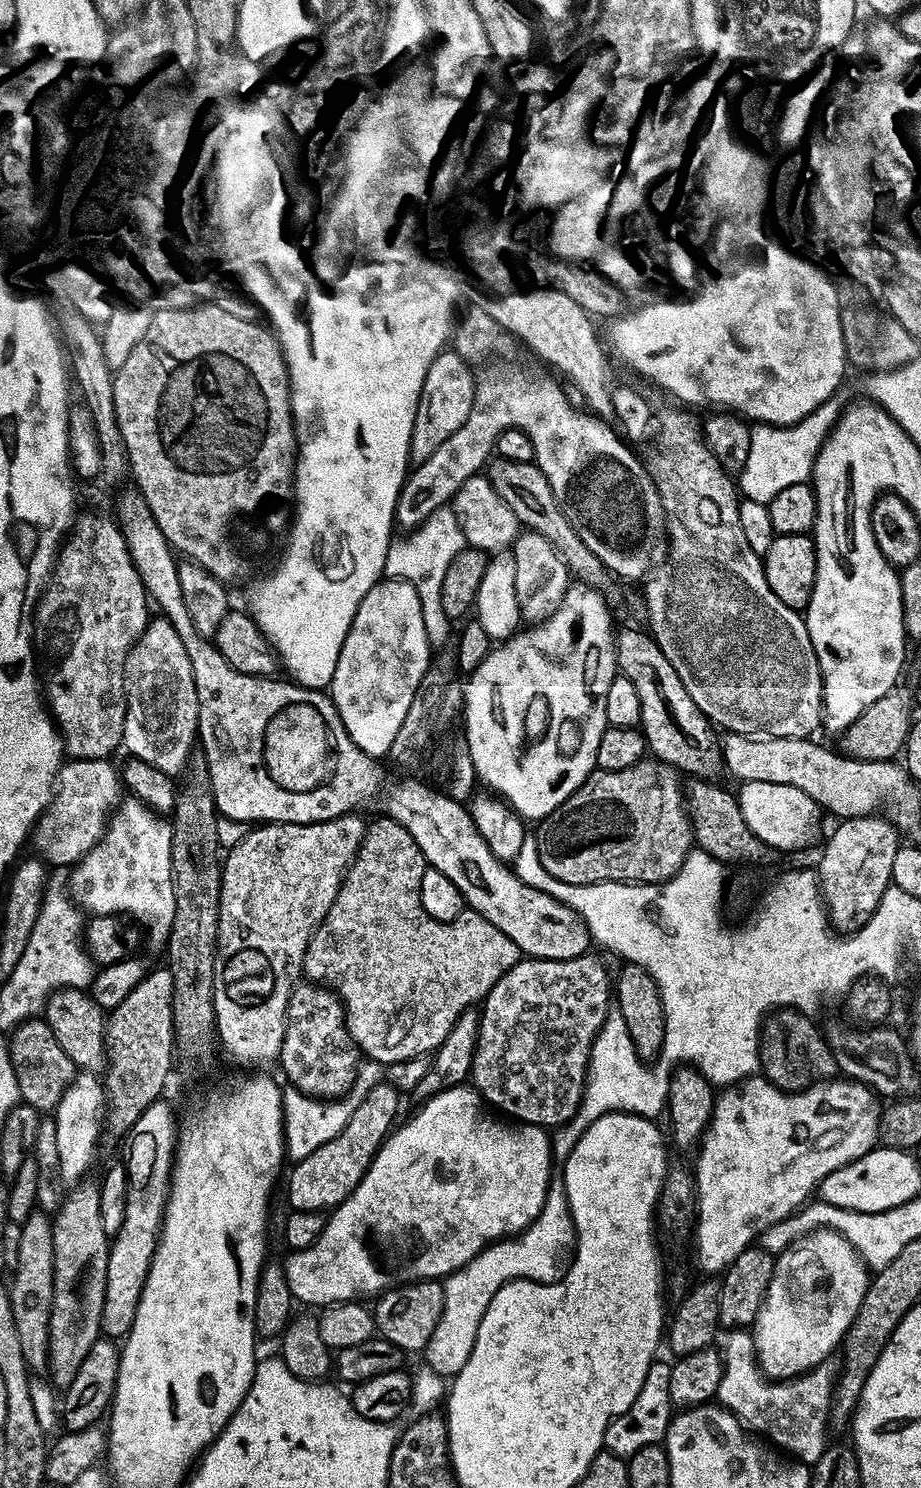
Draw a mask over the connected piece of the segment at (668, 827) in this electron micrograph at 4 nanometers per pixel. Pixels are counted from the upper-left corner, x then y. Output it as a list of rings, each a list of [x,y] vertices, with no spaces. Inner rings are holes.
[[[645,758],[638,761],[634,766],[626,770],[606,770],[605,772],[593,770],[586,778],[586,782],[561,808],[544,817],[535,825],[536,849],[538,858],[544,869],[555,878],[567,884],[597,884],[598,882],[610,882],[611,880],[623,880],[626,884],[662,884],[665,880],[674,878],[680,872],[680,867],[686,862],[689,852],[694,848],[694,837],[692,835],[692,820],[688,816],[688,805],[686,803],[686,792],[680,789],[681,773],[673,768],[671,764],[665,764],[663,760]]]

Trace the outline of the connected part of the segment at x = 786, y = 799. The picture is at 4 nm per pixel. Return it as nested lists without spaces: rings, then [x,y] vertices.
[[[750,782],[739,785],[738,799],[742,818],[746,818],[746,826],[769,849],[796,848],[808,836],[812,823],[816,820],[818,805],[806,793],[798,790],[798,786],[786,786],[778,782]]]

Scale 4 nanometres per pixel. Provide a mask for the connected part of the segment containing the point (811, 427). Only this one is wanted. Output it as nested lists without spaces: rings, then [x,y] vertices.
[[[832,397],[818,405],[810,415],[791,425],[755,423],[750,429],[747,458],[742,462],[738,488],[748,500],[769,504],[779,490],[786,486],[805,483],[810,477],[817,453],[829,432],[840,419],[842,403]]]

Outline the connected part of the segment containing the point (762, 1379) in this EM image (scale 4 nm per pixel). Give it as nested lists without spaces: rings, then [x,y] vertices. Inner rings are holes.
[[[732,1330],[725,1336],[728,1337],[724,1340],[724,1348],[722,1347],[724,1357],[722,1382],[718,1382],[718,1390],[715,1394],[719,1407],[726,1409],[727,1412],[733,1412],[747,1431],[759,1434],[765,1441],[771,1442],[777,1449],[787,1453],[789,1457],[799,1460],[801,1464],[809,1466],[816,1464],[830,1443],[828,1428],[830,1429],[832,1415],[832,1391],[836,1388],[838,1375],[837,1361],[832,1358],[823,1360],[808,1372],[796,1375],[792,1379],[769,1379],[760,1368],[751,1331]]]

